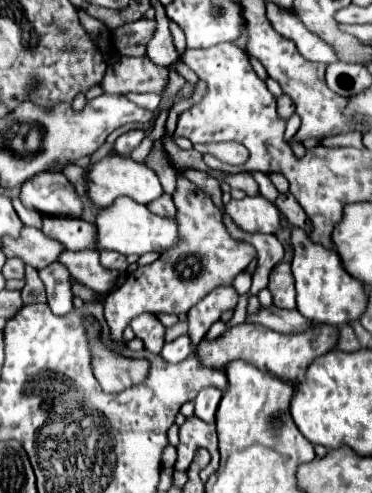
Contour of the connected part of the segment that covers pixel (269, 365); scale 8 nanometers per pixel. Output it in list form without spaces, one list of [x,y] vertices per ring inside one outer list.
[[[245,322],[245,324],[237,324],[233,328],[227,328],[215,340],[207,340],[205,338],[197,346],[197,354],[199,354],[201,366],[213,368],[213,370],[215,368],[217,370],[223,370],[223,368],[227,368],[229,362],[243,360],[243,362],[253,364],[261,372],[269,372],[271,376],[281,378],[283,382],[289,382],[289,384],[295,386],[295,384],[303,382],[305,372],[307,372],[307,366],[317,356],[323,356],[325,352],[329,352],[329,350],[333,350],[337,346],[337,338],[339,338],[339,334],[337,334],[335,326],[329,326],[329,324],[317,324],[309,332],[285,336],[285,334],[267,330],[267,328],[259,326],[259,324],[247,324]]]

